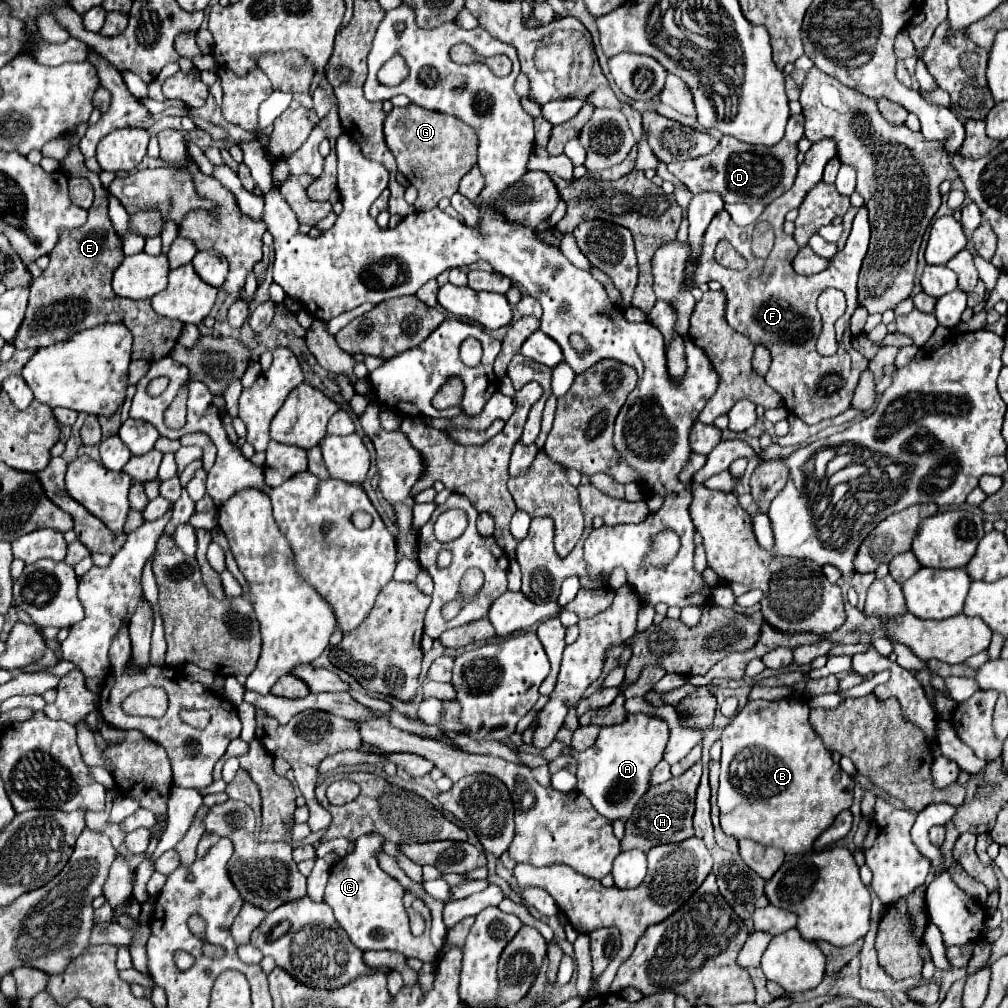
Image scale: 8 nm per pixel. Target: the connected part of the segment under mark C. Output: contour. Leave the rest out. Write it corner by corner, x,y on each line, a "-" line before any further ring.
367,833
355,841
353,853
339,859
329,875
329,883
325,889
325,903
333,909
337,923
345,929
349,939
361,951
399,951
405,957
421,959
423,963
437,961
439,949
429,939
431,929
431,915
425,903
413,903
413,909
423,915
425,919
425,933
415,937
409,927
409,915
403,905
403,887
397,879
387,875
377,861
377,853
383,851
385,837
377,833

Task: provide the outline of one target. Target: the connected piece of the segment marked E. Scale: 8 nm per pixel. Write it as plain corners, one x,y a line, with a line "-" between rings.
87,123
79,125
71,135
71,151
61,161
61,169
65,169
73,177
85,177
95,187
95,201
89,207
89,219
83,227
63,233
55,249
49,253
51,263
49,267
31,283
31,295
29,305
23,321
23,329
19,329
19,337
13,341
17,349
25,347
47,347
51,343
69,339
71,335
101,325
101,323
125,323
133,337
135,337
135,351
131,353
133,359
145,359
155,361
159,357
165,357
173,345
177,343
177,337
183,329
183,323
175,319
167,319
151,307
151,301
135,301
135,299
123,299
117,297
111,289
111,277
117,265
123,261
123,241
115,233
113,223
107,215
107,191
99,181
97,173
91,173
85,167
85,157
79,151
79,139
87,131

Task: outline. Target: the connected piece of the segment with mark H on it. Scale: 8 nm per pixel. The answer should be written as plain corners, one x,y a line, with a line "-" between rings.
695,763
691,769
687,769
681,777
671,777
665,783
653,785
643,801
639,803
639,809
635,809
635,817
625,823
625,837
621,841
621,849
641,849
649,851
651,847
663,845
663,843
679,843
687,837
693,837
693,813
695,813
695,793
701,779
701,763

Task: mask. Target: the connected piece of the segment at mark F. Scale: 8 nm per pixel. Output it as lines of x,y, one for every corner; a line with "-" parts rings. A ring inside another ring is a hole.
823,139
819,143
813,143
811,149
805,153
805,161
801,163
801,167
797,171
793,187
789,191
785,191
785,195
777,197
775,205
769,205
767,215
765,215
765,211
761,213
759,221
769,221
775,231
775,247
767,259
757,259
751,253
751,245
747,241
739,239
741,233
751,237
753,225
739,227
733,223
733,219
729,215
715,215
703,233
701,255
697,257
693,275
694,287
698,287
701,283
707,283
707,281
719,281
723,285
723,291
727,297
727,311
725,311
727,323
735,331
751,337
753,343
763,341
763,345
769,347
773,361
771,361
771,367
765,375
765,381
773,389
777,389
777,393
783,397
785,407
793,415
797,415
801,421
805,421
807,425
815,425
819,421
831,419
831,417
847,411
851,407
851,399
853,399
853,391
857,387
859,375
869,365
869,361
859,351
853,349
851,329
849,329
849,319
859,305
859,301
857,301
857,275
861,269
861,261
867,253
867,245
869,245
867,207
861,207
857,211
855,219
853,219
851,235
845,243
845,249
837,251
831,265
817,275
799,275
793,271
793,259
799,251
799,245
795,243
793,235
787,235
783,231
785,213
791,209
797,209
801,205
807,191
813,189
821,181
823,167
835,153
837,153
837,147
835,147
835,141
831,141
831,139
-
721,239
731,241
733,247
745,257
747,267
743,271
725,269
715,261
713,251
-
827,287
835,287
845,293
847,311
835,323
837,341
839,341
837,353
831,357
821,357
815,349
815,341
821,333
821,315
817,311
817,297

